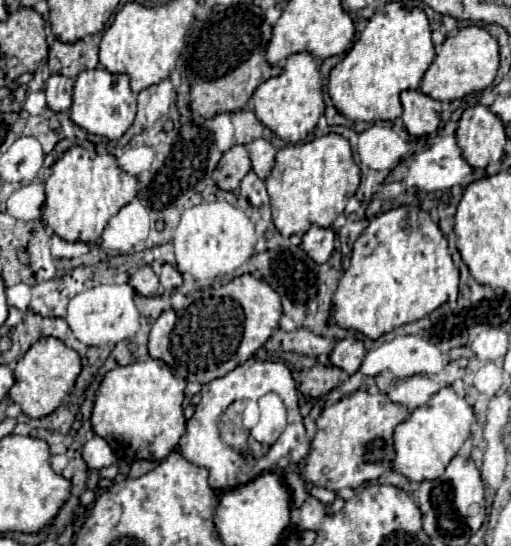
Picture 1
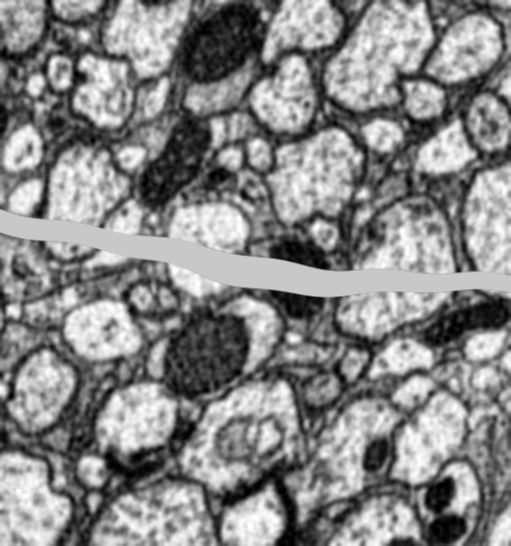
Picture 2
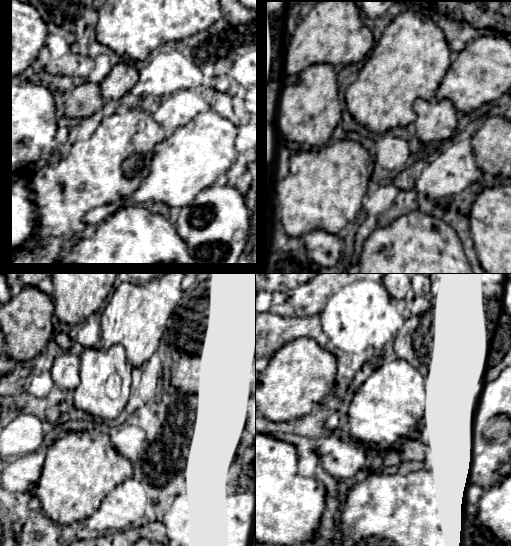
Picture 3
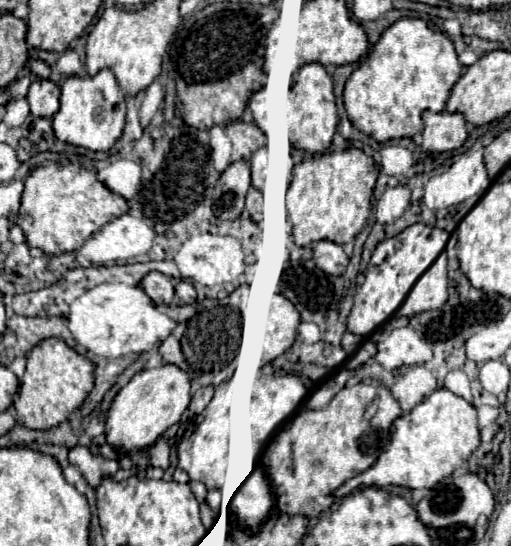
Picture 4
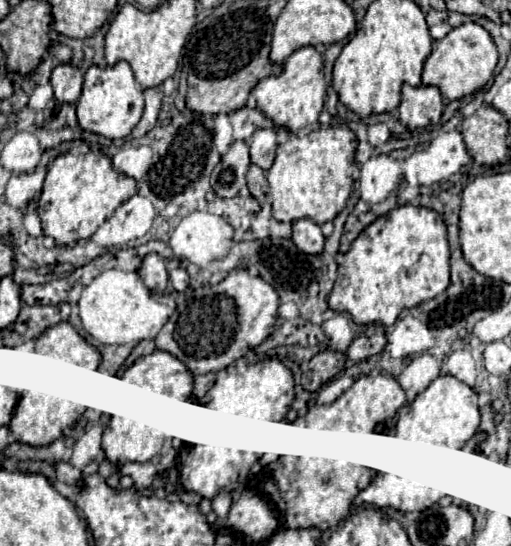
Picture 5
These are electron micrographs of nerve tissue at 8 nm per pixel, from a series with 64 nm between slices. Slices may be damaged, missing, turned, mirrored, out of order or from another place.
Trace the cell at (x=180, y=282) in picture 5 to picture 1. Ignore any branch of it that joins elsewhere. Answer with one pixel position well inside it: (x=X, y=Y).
(x=171, y=279)

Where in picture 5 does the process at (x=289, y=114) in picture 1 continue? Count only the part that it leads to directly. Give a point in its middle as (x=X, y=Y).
(x=296, y=98)

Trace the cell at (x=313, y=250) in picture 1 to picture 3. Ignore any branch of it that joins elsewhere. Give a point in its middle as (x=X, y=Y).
(x=326, y=249)

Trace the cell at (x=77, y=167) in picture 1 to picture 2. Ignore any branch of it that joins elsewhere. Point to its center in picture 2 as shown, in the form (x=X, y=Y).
(x=81, y=190)

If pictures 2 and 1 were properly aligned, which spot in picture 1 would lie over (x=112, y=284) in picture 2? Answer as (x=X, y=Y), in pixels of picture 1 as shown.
(x=117, y=269)

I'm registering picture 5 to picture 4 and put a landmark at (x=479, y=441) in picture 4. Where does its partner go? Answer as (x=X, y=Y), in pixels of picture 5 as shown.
(x=477, y=423)

